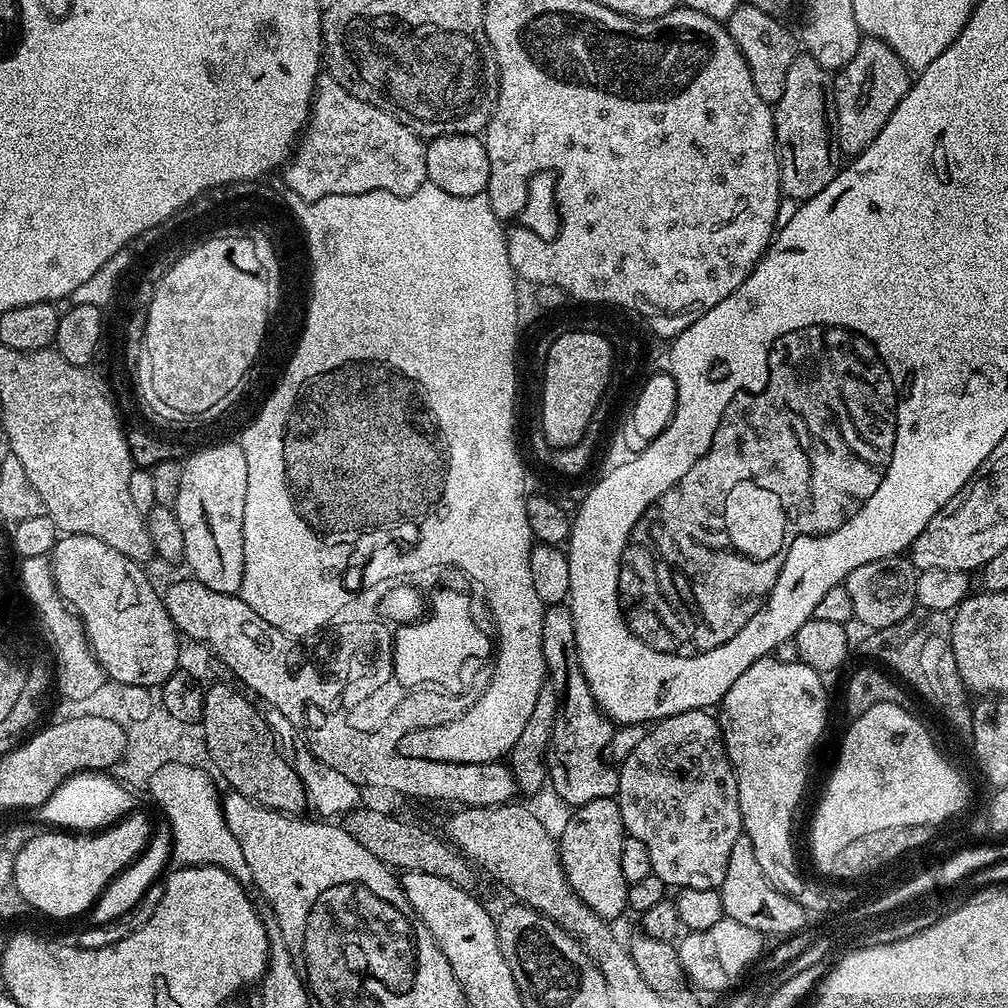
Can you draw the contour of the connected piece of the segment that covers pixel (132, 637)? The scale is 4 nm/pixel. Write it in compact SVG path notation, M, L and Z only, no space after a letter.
M64 534L59 537L50 553L52 573L58 594L64 603L80 617L80 625L88 635L88 645L102 666L105 677L117 680L126 686L142 686L153 690L178 671L180 660L180 640L176 623L166 610L161 593L148 581L145 569L136 561L118 554L114 546L98 542L93 536L73 536Z

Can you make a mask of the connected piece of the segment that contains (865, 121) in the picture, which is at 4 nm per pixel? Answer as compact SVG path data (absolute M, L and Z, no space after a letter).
M871 38L861 39L858 50L846 66L835 73L832 93L836 103L836 137L845 157L855 158L872 145L886 126L890 114L908 93L910 70L889 44Z

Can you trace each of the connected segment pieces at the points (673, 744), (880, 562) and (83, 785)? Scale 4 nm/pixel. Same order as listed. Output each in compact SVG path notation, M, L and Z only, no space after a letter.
M695 708L655 721L645 731L642 742L630 750L618 768L618 803L624 831L646 845L652 875L662 878L664 885L672 890L719 890L722 878L726 878L730 850L742 835L744 823L738 802L736 772L724 744L721 721L717 717L715 720L712 714L703 708Z
M903 555L891 556L890 558L878 558L874 562L866 562L852 571L843 582L844 589L850 594L850 603L854 606L854 617L857 621L861 620L865 624L865 629L875 630L894 626L894 622L902 622L918 604L916 595L917 569L913 568L911 559Z
M76 773L70 779L64 780L58 790L40 806L38 815L50 823L47 825L64 830L92 832L109 827L129 815L137 804L134 795L130 794L118 781L108 776L111 775Z

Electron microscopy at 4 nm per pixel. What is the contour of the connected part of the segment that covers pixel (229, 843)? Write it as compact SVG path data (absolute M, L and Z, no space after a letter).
M167 763L151 773L146 781L151 796L164 810L165 819L172 831L171 857L180 866L217 865L243 885L252 881L242 848L226 826L221 797L204 772L197 765Z

